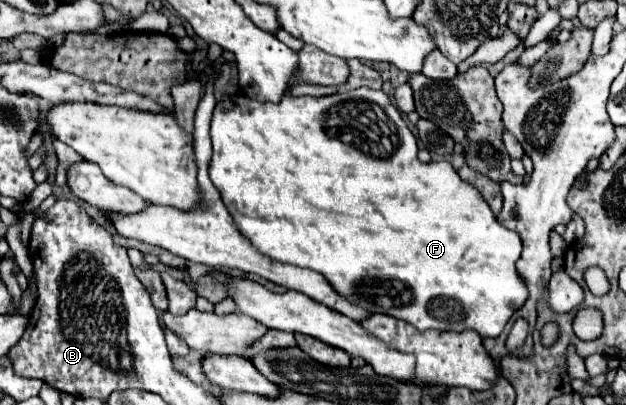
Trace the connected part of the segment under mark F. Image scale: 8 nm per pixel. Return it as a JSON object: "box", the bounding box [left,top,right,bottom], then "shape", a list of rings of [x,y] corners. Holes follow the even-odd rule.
{"box":[209,88,529,338],"shape":[[[357,88],[357,90],[343,90],[339,94],[333,94],[333,96],[323,96],[323,98],[313,98],[313,96],[285,96],[279,104],[273,104],[273,102],[255,102],[247,96],[233,96],[229,100],[223,100],[217,104],[217,116],[213,116],[211,120],[211,140],[213,140],[213,160],[211,160],[211,166],[209,166],[209,176],[211,176],[211,182],[213,186],[219,190],[221,194],[221,200],[223,204],[227,206],[229,214],[233,216],[235,224],[241,228],[241,232],[245,232],[245,236],[249,236],[249,240],[253,240],[253,246],[259,250],[259,252],[265,252],[269,258],[273,260],[281,260],[285,264],[293,264],[293,266],[299,266],[299,268],[309,268],[309,270],[315,270],[315,272],[321,272],[329,284],[333,284],[333,288],[337,288],[337,292],[341,292],[341,296],[345,296],[349,302],[353,304],[361,304],[361,308],[369,308],[373,314],[387,314],[387,316],[393,316],[393,318],[401,318],[409,324],[413,324],[415,328],[419,330],[429,330],[429,328],[435,328],[435,330],[447,330],[447,332],[463,332],[463,330],[475,330],[477,334],[481,334],[483,338],[497,338],[505,324],[509,322],[509,318],[517,312],[517,308],[523,308],[523,304],[527,302],[529,298],[529,290],[523,282],[523,278],[519,276],[517,268],[515,268],[515,262],[519,260],[519,254],[521,254],[521,238],[517,232],[513,230],[507,230],[505,226],[501,226],[497,220],[495,220],[495,214],[491,212],[491,208],[485,204],[483,196],[477,192],[477,188],[473,188],[471,184],[465,184],[459,174],[453,170],[453,166],[449,162],[419,162],[417,158],[417,140],[415,136],[411,134],[411,130],[407,128],[405,120],[401,118],[401,112],[397,110],[397,106],[389,100],[389,96],[383,92],[383,90],[371,90],[371,88]],[[377,286],[381,286],[383,290],[379,290],[379,294],[383,292],[383,296],[373,296],[377,294]]]}

